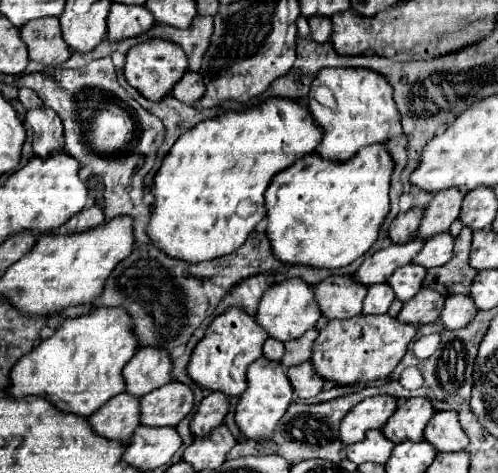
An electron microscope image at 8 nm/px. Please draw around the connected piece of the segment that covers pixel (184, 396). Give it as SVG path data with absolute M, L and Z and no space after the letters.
M168 382L140 400L140 424L176 426L194 408L194 392L182 382Z

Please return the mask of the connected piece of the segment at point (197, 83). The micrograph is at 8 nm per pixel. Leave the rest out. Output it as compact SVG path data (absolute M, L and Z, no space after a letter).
M186 72L186 74L182 76L182 80L174 86L172 96L178 98L180 102L188 104L188 106L194 106L194 104L202 98L204 90L206 90L206 88L204 88L204 82L202 82L200 72Z

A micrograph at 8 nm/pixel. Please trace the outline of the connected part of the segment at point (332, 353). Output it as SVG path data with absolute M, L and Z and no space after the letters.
M358 314L350 320L328 320L314 342L312 362L324 380L334 380L336 384L362 384L386 378L404 358L408 344L414 340L416 332L418 326L402 324L390 314Z

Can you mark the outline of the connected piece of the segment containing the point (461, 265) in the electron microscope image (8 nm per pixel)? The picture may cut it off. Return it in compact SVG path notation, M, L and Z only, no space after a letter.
M462 228L460 236L454 244L454 256L448 264L430 268L424 278L424 288L432 288L444 296L452 294L468 294L474 276L478 276L476 268L470 268L470 240L472 234L468 228Z

